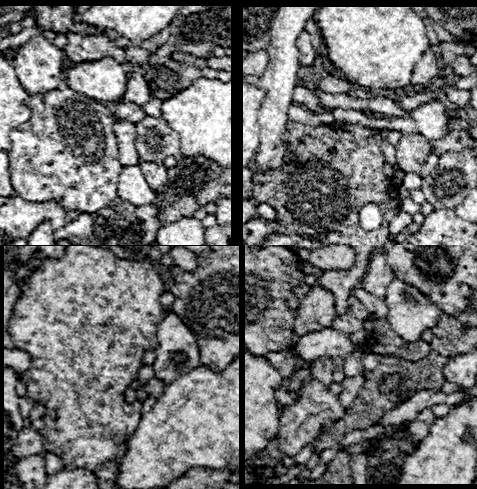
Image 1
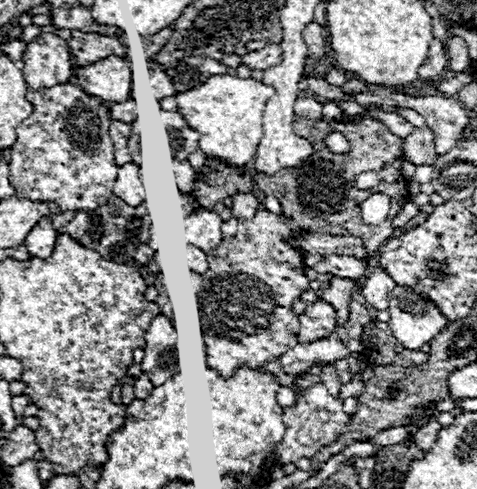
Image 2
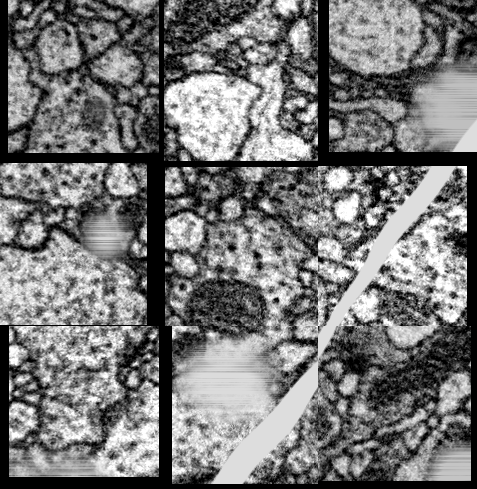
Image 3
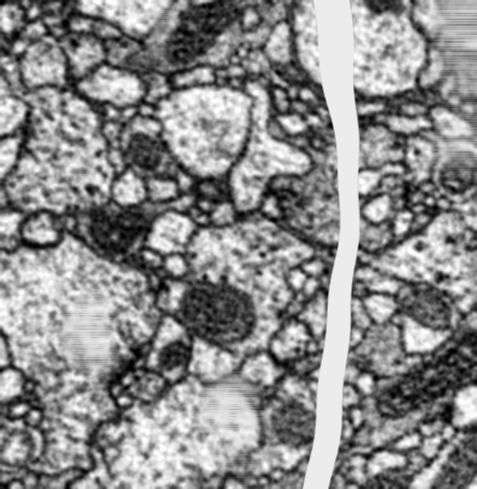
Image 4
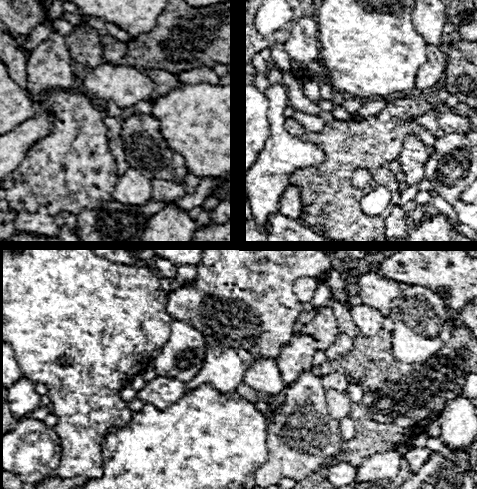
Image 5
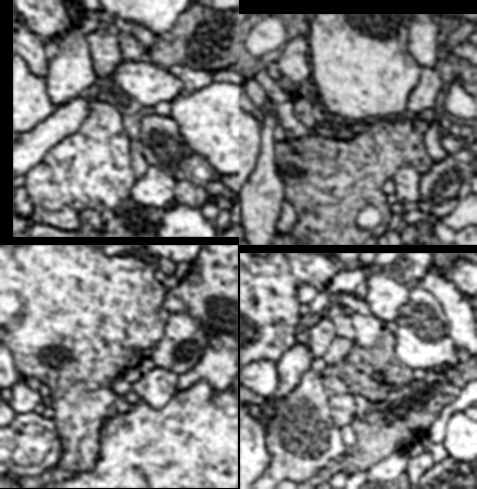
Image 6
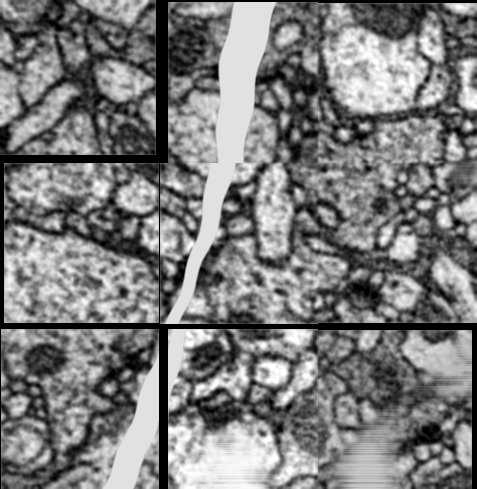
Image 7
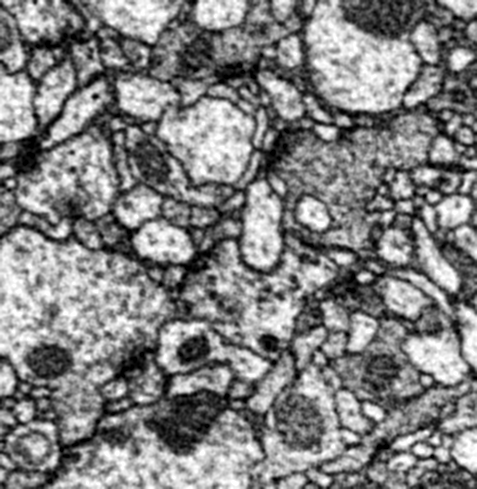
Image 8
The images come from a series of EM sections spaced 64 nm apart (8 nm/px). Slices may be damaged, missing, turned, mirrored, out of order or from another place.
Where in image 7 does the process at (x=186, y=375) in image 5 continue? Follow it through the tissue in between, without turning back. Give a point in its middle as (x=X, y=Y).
(x=202, y=348)

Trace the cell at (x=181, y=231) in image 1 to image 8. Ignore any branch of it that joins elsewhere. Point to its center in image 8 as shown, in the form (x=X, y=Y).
(x=162, y=242)

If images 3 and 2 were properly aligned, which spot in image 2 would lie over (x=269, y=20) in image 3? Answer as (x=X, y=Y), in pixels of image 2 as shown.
(x=282, y=23)

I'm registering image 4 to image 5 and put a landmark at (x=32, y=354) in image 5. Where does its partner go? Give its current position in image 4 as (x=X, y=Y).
(x=24, y=349)

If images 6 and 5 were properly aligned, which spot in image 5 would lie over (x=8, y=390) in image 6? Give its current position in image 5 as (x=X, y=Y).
(x=12, y=397)

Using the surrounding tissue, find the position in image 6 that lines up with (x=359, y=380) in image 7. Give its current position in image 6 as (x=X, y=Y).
(x=357, y=382)

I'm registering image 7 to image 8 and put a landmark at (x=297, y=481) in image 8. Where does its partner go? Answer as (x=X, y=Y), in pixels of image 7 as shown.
(x=311, y=485)

